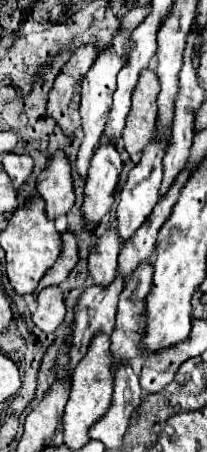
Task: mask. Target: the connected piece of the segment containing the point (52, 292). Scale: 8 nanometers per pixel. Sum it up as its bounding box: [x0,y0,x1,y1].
[32,287,64,333]

